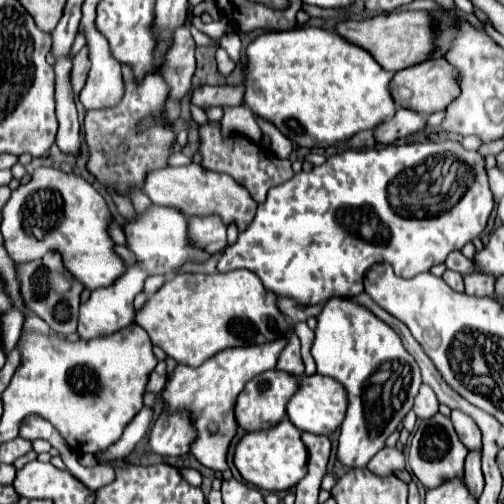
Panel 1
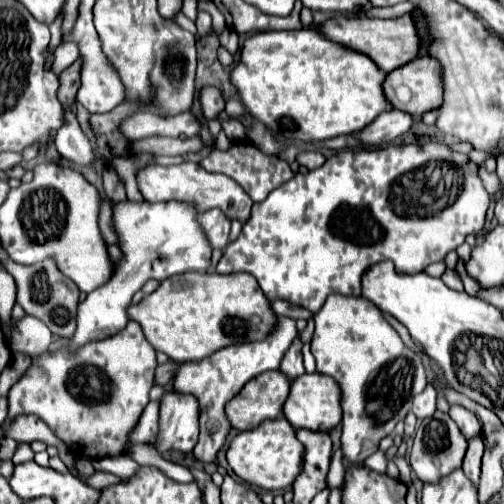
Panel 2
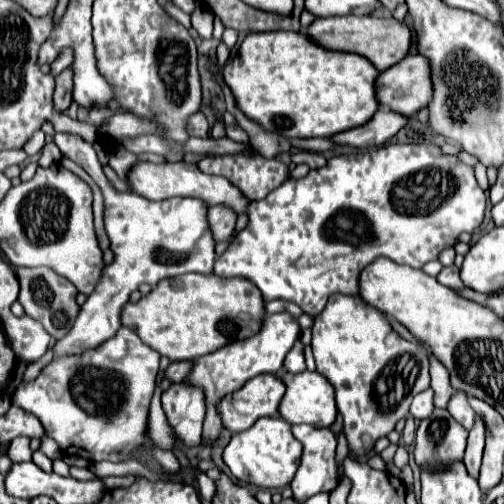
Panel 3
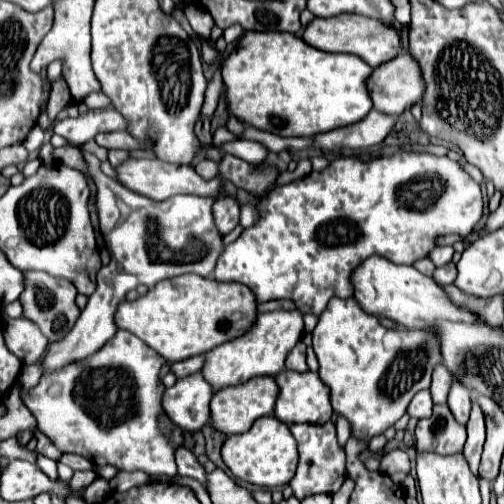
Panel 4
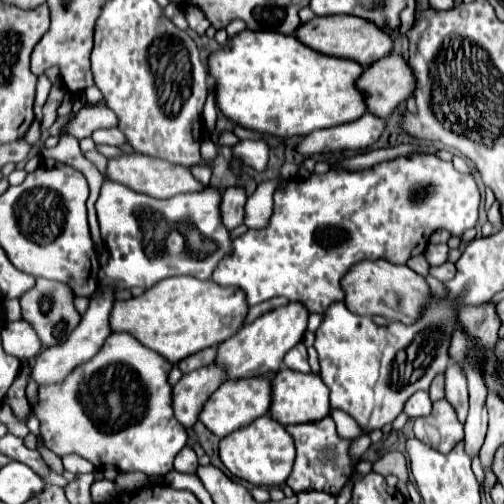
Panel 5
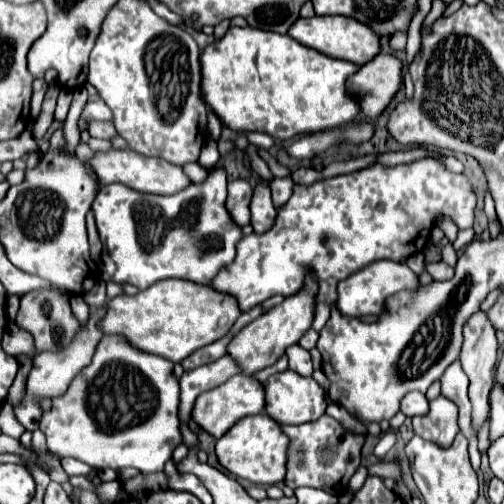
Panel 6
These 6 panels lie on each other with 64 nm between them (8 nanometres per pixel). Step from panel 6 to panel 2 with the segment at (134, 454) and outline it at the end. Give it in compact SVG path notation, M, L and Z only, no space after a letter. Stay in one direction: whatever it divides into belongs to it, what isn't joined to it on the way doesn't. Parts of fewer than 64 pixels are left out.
M128 324L118 334L86 344L78 350L58 350L56 354L42 354L32 362L28 372L12 386L8 394L8 418L16 418L20 414L36 414L40 416L54 432L64 440L74 456L86 456L92 460L98 458L112 458L124 454L130 432L136 428L142 410L150 402L148 394L154 386L154 370L156 370L156 350L144 340L138 324Z

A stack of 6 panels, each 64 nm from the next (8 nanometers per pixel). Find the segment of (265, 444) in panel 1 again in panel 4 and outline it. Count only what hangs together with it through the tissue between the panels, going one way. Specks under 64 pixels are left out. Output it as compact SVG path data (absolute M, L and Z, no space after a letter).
M262 416L252 424L248 432L232 434L224 440L222 460L236 478L262 488L278 488L292 480L298 464L298 450L296 440L290 436L290 430L284 422L274 416Z

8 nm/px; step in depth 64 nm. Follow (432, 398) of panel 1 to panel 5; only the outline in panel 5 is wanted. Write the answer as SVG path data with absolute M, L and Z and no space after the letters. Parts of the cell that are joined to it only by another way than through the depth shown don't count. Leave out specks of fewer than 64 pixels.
M414 392L408 402L404 404L404 412L410 416L410 418L418 418L418 416L428 416L432 410L432 402L430 402L430 396L428 392Z

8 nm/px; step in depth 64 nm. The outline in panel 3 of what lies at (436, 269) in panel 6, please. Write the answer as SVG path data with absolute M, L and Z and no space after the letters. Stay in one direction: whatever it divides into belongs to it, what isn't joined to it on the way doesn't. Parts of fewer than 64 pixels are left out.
M448 266L448 268L442 268L440 274L436 276L436 280L448 288L464 288L464 284L458 280L458 268L456 266Z

